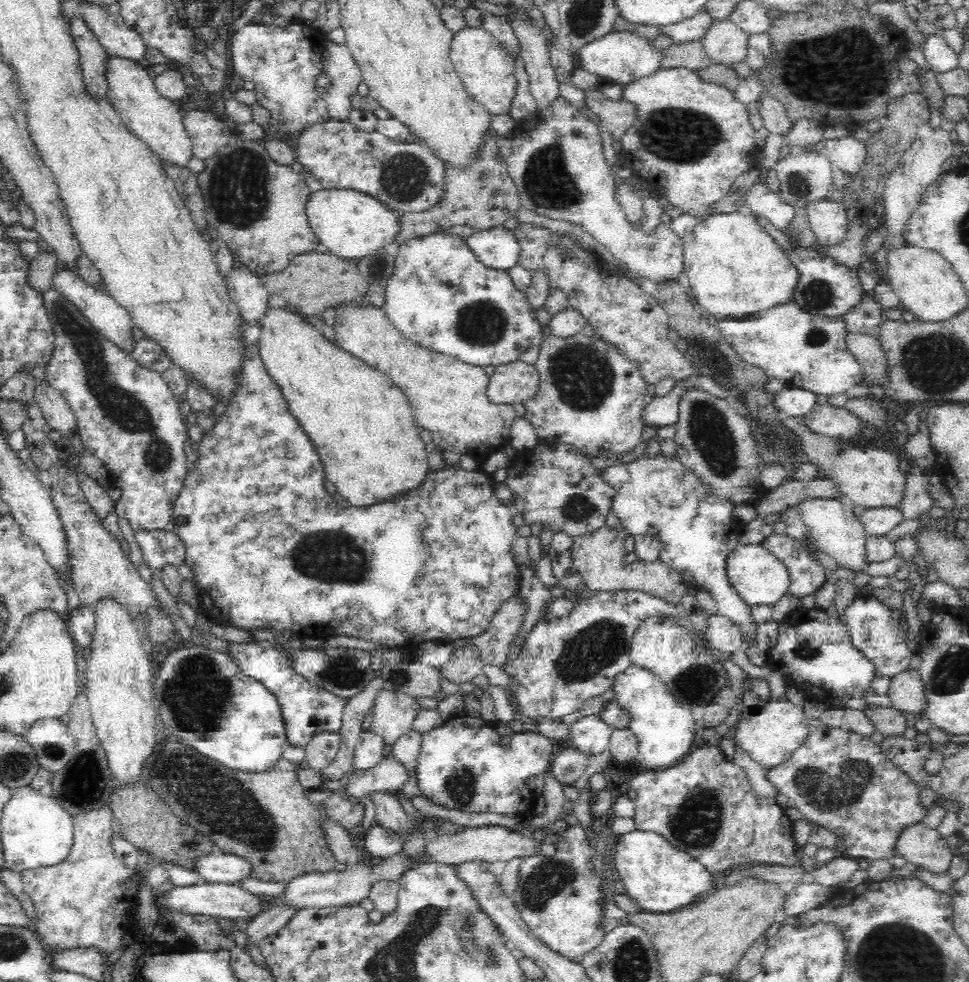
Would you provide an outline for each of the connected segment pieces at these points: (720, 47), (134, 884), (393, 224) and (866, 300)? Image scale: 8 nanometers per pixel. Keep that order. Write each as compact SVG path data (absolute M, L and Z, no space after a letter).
M730 19L715 21L702 40L706 54L718 64L738 64L748 56L749 34Z
M108 805L73 817L74 844L71 854L60 865L48 869L26 871L22 874L24 894L30 896L36 912L36 929L39 940L49 950L70 950L75 948L95 948L100 954L124 952L128 944L124 936L138 933L135 910L138 906L138 873L127 868L122 860L114 857L110 842L113 831L113 814Z
M346 189L316 191L308 202L307 213L321 249L340 258L355 260L376 256L384 248L396 245L396 238L402 232L400 213L363 192Z
M868 293L862 295L860 304L856 304L847 315L843 317L847 330L852 333L872 333L875 326L884 320L882 305Z

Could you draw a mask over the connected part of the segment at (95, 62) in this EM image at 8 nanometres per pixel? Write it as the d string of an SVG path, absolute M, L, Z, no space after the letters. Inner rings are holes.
M77 10L69 21L78 53L80 53L82 72L88 91L106 97L107 66L110 60L108 51L92 33L80 11Z

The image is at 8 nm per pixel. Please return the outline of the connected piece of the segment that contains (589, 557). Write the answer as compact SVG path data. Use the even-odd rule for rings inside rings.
M604 524L596 530L573 538L570 549L571 561L589 590L594 591L594 593L600 591L641 590L681 605L682 597L689 589L682 575L662 560L658 574L642 570L642 564L628 564L628 561L626 561L627 552L624 549L624 538L628 538L628 536L630 536L630 531L624 529L624 525L610 528L610 526Z

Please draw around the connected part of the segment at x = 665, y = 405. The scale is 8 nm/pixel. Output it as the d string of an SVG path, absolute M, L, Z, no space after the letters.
M694 376L677 381L666 396L655 397L644 412L644 423L656 427L673 426L679 418L679 403L691 391L702 391L718 399L734 398L740 392L722 390L722 388L708 376Z

